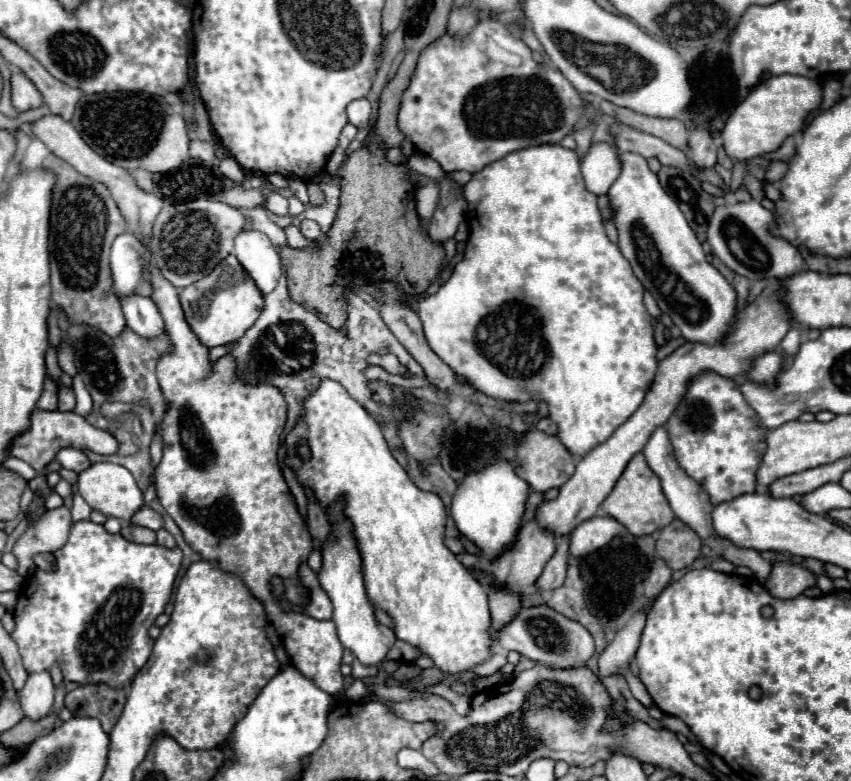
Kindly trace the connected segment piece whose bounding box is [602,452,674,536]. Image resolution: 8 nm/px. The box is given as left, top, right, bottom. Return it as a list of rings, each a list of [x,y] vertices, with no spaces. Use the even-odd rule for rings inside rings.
[[[638,452],[628,462],[628,466],[622,472],[622,476],[618,478],[614,490],[602,502],[602,512],[624,522],[628,532],[634,534],[634,536],[652,534],[652,532],[668,526],[674,520],[674,512],[672,512],[672,508],[670,508],[670,504],[668,504],[668,500],[662,492],[662,486],[660,486],[660,478],[652,472],[652,468],[648,466],[642,452]]]

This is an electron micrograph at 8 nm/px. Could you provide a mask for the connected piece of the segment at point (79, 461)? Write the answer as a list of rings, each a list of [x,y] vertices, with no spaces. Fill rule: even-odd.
[[[60,448],[56,454],[56,460],[62,464],[62,468],[74,470],[74,472],[82,472],[90,466],[90,460],[86,458],[86,454],[76,448]]]

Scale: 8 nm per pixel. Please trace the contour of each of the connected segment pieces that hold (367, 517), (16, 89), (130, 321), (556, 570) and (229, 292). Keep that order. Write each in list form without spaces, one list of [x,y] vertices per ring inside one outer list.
[[[324,380],[304,400],[304,416],[286,436],[286,446],[292,448],[300,438],[308,440],[312,458],[302,462],[300,468],[294,468],[296,478],[316,494],[322,506],[328,506],[328,502],[334,502],[340,494],[346,496],[348,504],[344,516],[352,520],[354,536],[362,552],[368,598],[376,608],[384,610],[392,618],[396,638],[418,648],[434,662],[434,668],[444,674],[462,674],[486,662],[492,646],[492,636],[488,632],[488,590],[444,546],[446,508],[442,500],[412,484],[404,468],[390,454],[378,422],[354,398],[350,398],[338,382]]]
[[[20,72],[12,74],[12,104],[18,112],[26,112],[30,108],[40,108],[44,104],[42,94]]]
[[[126,296],[120,298],[122,312],[126,318],[126,326],[132,328],[136,334],[144,338],[156,338],[164,334],[164,322],[160,318],[160,312],[156,310],[156,304],[146,296]]]
[[[564,534],[558,538],[558,546],[554,556],[546,562],[544,572],[540,574],[540,578],[536,580],[536,588],[540,592],[550,590],[554,586],[562,586],[564,578],[566,578],[566,566],[568,566],[568,556],[570,556],[570,534]]]
[[[236,256],[224,258],[200,282],[182,288],[180,302],[190,328],[208,348],[240,340],[264,308],[264,296],[260,294],[260,290],[256,290],[256,284],[252,282],[252,278],[248,278],[248,272],[240,266]]]

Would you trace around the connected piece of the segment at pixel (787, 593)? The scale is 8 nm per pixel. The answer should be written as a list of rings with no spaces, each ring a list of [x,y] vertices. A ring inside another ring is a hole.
[[[774,560],[772,566],[774,570],[766,582],[766,590],[774,598],[790,600],[816,584],[816,576],[792,560]]]

